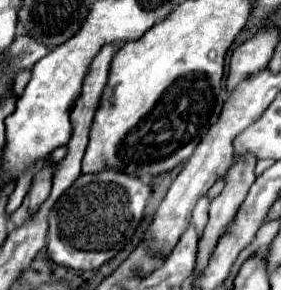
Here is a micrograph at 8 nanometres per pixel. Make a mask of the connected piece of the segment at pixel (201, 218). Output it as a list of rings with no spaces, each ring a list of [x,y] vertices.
[[[202,197],[202,199],[198,201],[198,205],[195,206],[192,213],[195,228],[200,236],[208,222],[209,207],[210,199],[208,199],[208,197]]]

